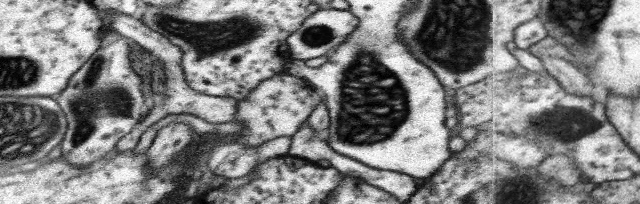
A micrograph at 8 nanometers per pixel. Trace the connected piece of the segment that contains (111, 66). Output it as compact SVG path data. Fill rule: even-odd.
M111 29L103 31L100 48L82 64L74 76L70 76L64 92L54 98L68 124L60 146L62 158L70 164L84 166L102 158L143 117L140 77L130 69L128 42L128 39L120 37Z

